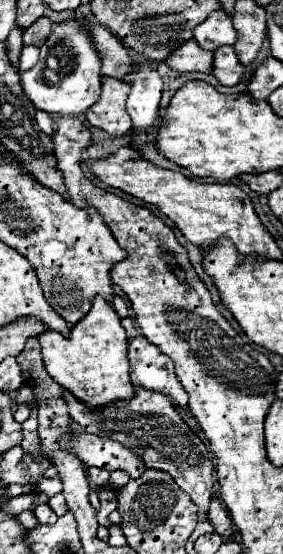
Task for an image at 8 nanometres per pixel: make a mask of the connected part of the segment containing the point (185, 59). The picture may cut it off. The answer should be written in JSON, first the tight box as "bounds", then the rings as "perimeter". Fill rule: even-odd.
{"bounds":[166,39,212,73],"perimeter":[[[190,39],[188,43],[182,43],[176,51],[172,51],[172,55],[168,55],[166,65],[178,73],[212,73],[212,51],[200,49],[198,43]]]}

